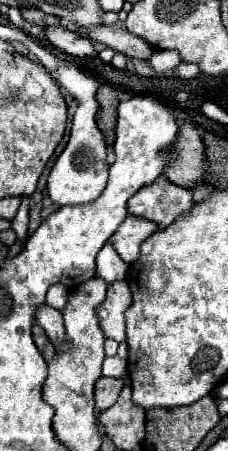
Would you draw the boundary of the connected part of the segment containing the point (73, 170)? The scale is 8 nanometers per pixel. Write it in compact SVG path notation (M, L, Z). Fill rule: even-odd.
M62 62L62 66L56 70L56 80L60 86L64 86L78 102L78 110L72 118L72 130L70 140L64 148L64 152L56 158L50 176L48 176L48 194L54 204L58 206L72 206L72 204L86 204L98 198L106 186L108 180L108 162L106 162L106 142L102 132L96 126L96 110L98 102L94 98L98 90L98 80L84 74L70 62Z

